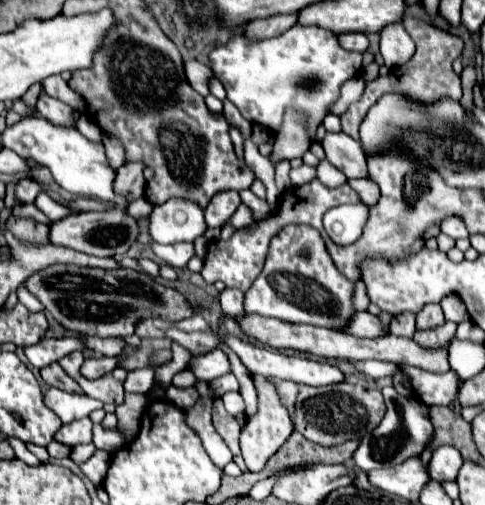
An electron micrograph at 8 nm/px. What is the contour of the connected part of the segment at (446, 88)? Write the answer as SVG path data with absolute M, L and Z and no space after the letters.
M406 18L404 20L404 28L406 32L410 34L410 38L414 40L416 44L416 52L414 56L402 64L402 66L396 66L390 70L390 74L386 76L378 76L376 80L372 82L366 82L366 90L360 98L360 102L352 104L340 118L342 118L342 132L348 134L350 138L354 138L358 144L360 142L360 134L358 134L358 128L362 124L362 118L366 116L366 112L372 108L374 102L378 102L382 98L382 94L390 94L390 92L396 92L396 94L402 94L406 98L410 98L412 102L416 104L422 104L422 106L428 106L428 104L434 104L442 98L450 98L454 102L458 102L462 98L462 86L460 86L460 78L454 74L452 70L452 62L460 56L462 52L462 40L448 34L448 32L442 32L434 26L428 26L424 22L418 22L414 18Z

